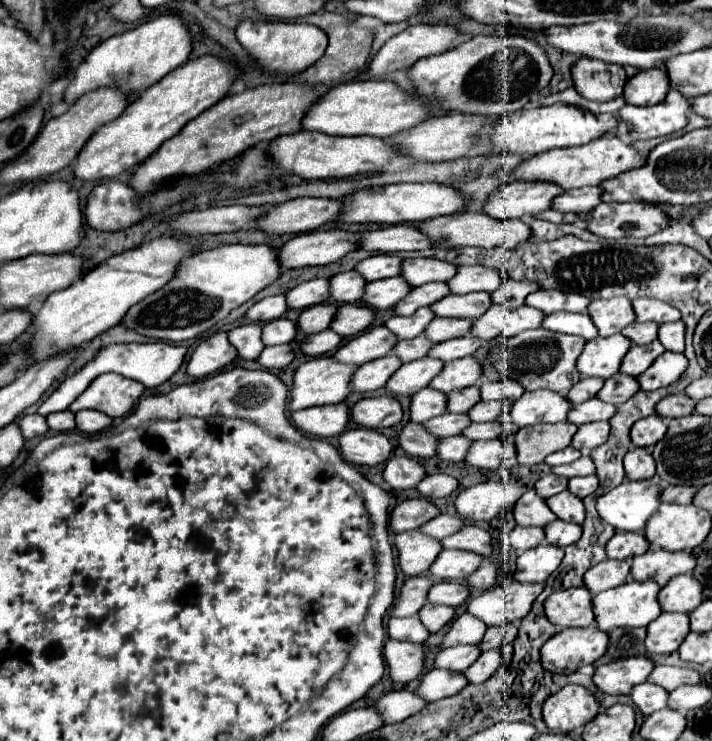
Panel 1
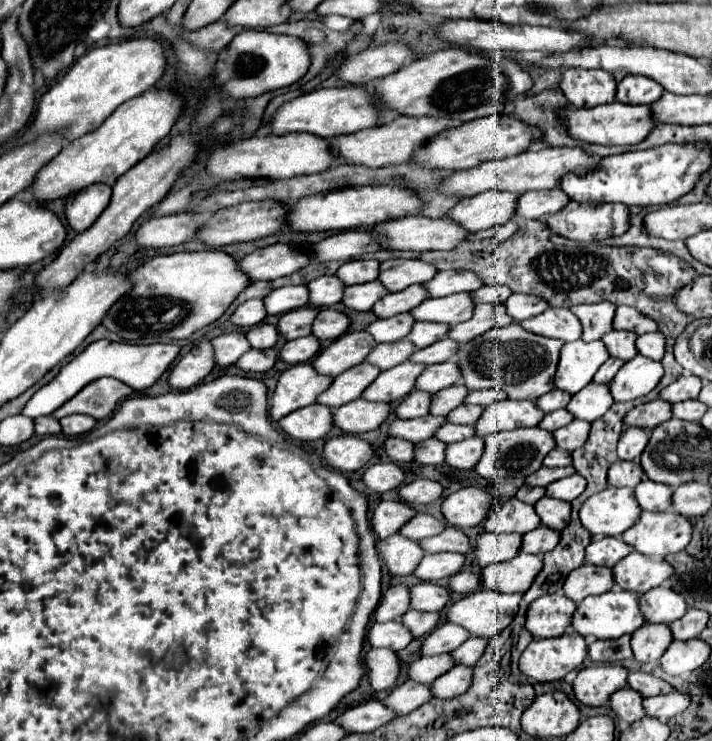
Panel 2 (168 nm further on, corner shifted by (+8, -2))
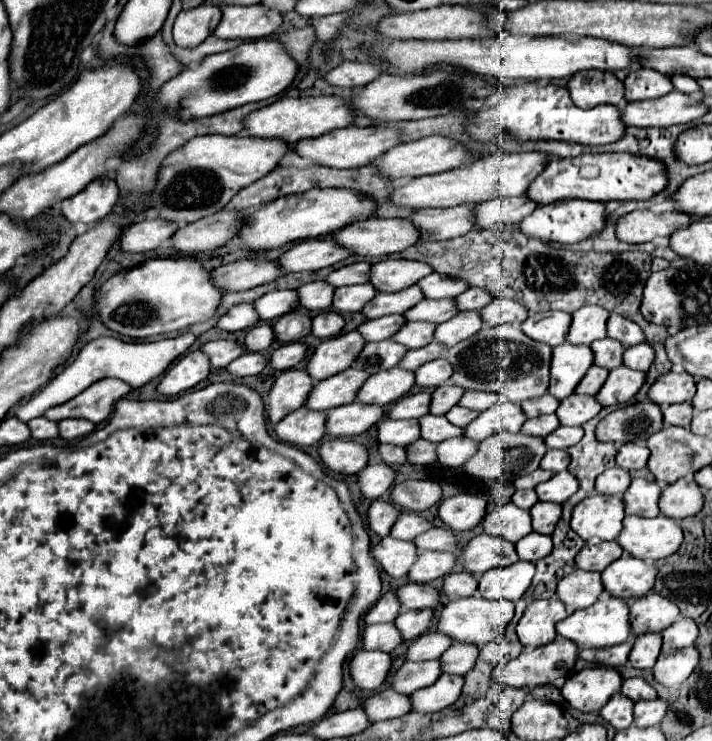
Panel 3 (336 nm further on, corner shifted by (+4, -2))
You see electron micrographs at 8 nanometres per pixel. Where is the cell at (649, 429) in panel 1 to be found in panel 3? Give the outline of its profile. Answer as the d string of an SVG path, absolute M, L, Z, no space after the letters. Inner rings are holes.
M624 443L620 449L618 449L618 455L616 455L616 465L626 469L626 471L632 471L632 469L642 469L648 461L648 455L650 451L646 447L640 447L636 443Z

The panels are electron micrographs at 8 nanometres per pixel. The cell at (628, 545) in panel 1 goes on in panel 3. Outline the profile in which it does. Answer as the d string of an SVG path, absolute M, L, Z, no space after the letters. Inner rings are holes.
M616 541L584 545L576 555L576 567L584 571L604 571L612 561L620 559L620 555L622 555L622 547Z

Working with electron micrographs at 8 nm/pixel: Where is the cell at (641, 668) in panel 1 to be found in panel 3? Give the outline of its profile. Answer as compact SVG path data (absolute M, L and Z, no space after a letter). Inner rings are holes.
M586 667L570 675L560 689L562 697L578 711L600 711L604 703L618 693L622 677L610 667Z

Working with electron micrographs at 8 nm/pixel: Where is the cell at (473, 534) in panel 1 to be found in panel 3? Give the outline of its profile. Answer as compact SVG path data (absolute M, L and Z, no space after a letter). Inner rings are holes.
M432 527L414 539L418 551L456 551L456 537L444 527Z

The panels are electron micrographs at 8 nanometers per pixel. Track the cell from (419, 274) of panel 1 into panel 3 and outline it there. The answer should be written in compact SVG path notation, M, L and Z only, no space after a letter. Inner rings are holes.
M386 259L378 261L370 269L370 283L376 291L384 293L396 293L402 291L418 279L430 275L432 269L426 263L420 261L406 261L406 259Z

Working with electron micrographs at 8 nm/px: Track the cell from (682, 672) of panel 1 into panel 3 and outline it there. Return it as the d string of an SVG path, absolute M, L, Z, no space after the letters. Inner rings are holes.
M632 677L632 679L626 679L622 683L622 689L620 689L622 695L626 695L628 699L634 699L634 701L642 701L642 699L656 699L656 689L650 687L644 679L640 677Z

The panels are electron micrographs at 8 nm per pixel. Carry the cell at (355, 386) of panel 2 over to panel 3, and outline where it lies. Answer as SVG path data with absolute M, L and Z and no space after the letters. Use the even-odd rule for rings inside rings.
M350 367L342 373L332 375L330 379L318 381L312 387L304 405L314 411L328 411L332 407L346 405L356 399L356 393L364 385L366 379L368 379L368 375L364 371Z

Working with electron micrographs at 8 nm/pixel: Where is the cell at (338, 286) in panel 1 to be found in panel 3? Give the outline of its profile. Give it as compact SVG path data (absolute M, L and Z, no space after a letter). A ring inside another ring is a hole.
M326 281L306 283L306 285L302 285L298 289L300 307L310 309L310 311L324 311L324 309L328 309L330 303L332 303L332 295L334 295L334 289Z

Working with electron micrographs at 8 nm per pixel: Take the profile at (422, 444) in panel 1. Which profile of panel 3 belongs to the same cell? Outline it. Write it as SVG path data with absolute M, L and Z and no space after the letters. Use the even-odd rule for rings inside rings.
M378 445L378 453L386 465L402 465L406 463L406 451L404 447L394 445Z

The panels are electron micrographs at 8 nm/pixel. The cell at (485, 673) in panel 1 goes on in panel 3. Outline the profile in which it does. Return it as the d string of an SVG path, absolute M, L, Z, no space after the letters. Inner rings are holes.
M440 675L436 683L422 687L410 695L412 711L434 713L452 705L462 691L462 677L458 675Z

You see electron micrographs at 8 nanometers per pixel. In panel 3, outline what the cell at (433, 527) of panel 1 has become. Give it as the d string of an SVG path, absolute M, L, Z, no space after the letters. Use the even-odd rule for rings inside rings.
M402 511L400 517L396 519L392 531L390 531L390 537L394 537L394 539L402 539L402 541L414 541L420 533L428 531L430 527L432 527L432 523L426 521L422 515Z

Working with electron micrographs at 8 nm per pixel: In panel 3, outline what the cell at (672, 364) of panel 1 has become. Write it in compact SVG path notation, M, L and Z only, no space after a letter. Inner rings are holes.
M616 367L614 371L608 373L608 379L604 381L604 385L594 397L598 399L598 403L602 403L602 407L628 403L638 393L644 379L646 379L646 373L642 371L630 371L626 367Z

